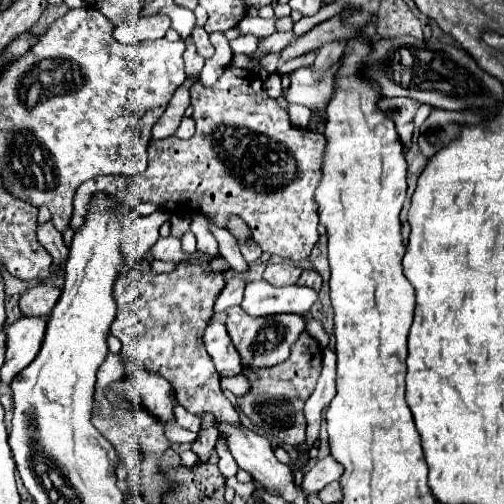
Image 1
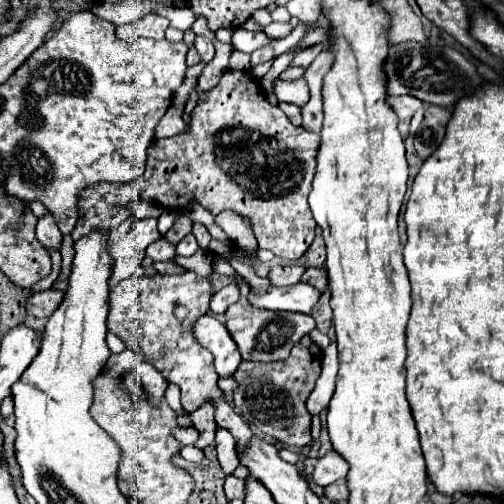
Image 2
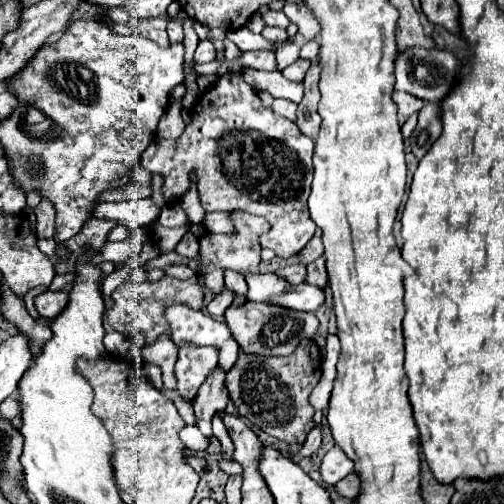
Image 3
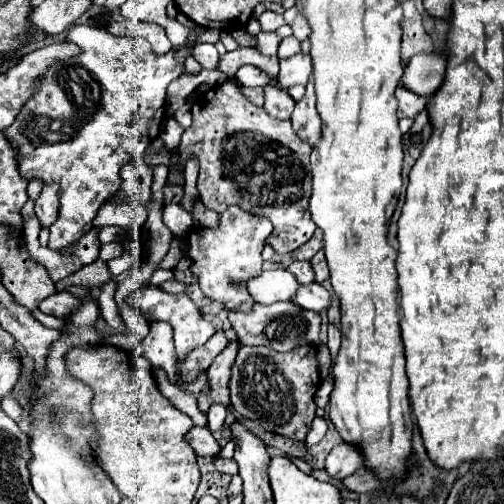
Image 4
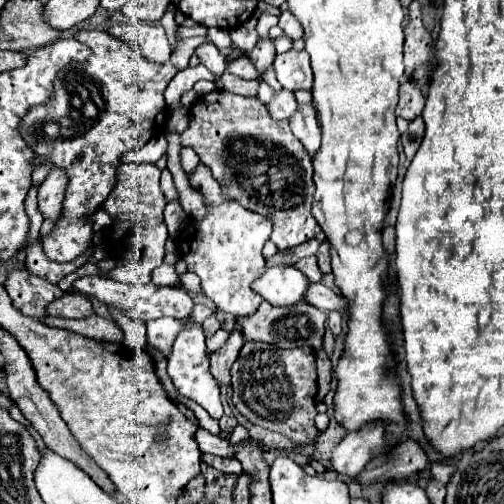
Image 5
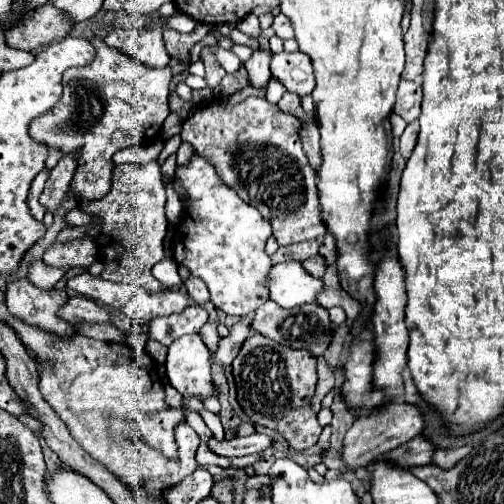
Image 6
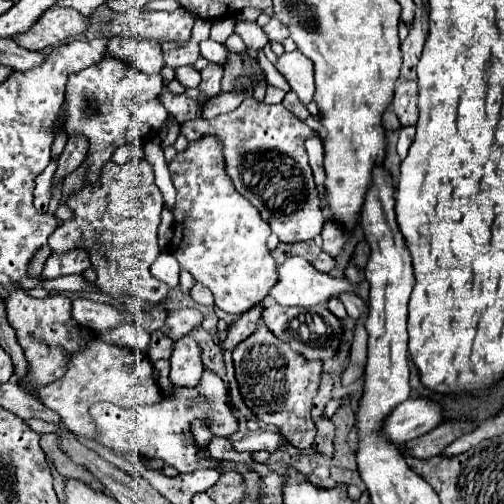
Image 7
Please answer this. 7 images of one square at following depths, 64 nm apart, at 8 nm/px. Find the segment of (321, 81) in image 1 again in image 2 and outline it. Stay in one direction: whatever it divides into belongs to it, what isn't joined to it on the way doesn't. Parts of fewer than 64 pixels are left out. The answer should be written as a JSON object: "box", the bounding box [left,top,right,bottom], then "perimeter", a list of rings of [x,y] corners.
{"box":[274,78,310,106],"perimeter":[[[298,78],[292,82],[276,80],[274,94],[278,96],[280,102],[290,102],[296,106],[304,106],[310,100],[310,90],[308,90],[308,84],[304,78]]]}

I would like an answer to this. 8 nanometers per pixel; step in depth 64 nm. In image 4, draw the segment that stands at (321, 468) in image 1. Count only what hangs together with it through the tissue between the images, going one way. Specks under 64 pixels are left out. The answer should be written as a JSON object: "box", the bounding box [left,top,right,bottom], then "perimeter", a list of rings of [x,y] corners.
{"box":[324,442,362,480],"perimeter":[[[344,442],[330,450],[326,464],[324,464],[326,474],[334,480],[342,480],[342,478],[354,474],[358,468],[362,468],[362,460],[360,460],[356,448],[352,448],[350,444],[344,444]]]}

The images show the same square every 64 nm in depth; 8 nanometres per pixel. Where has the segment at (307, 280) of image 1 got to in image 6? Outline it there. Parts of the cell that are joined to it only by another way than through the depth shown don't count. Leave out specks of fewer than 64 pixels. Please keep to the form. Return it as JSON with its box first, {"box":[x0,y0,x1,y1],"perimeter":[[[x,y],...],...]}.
{"box":[318,234,336,266],"perimeter":[[[326,234],[326,236],[324,236],[322,246],[320,246],[320,252],[318,252],[318,254],[322,254],[322,258],[326,260],[326,266],[330,266],[330,264],[334,264],[334,262],[336,262],[336,244],[334,244],[334,240],[332,240],[332,236],[330,236],[330,234]]]}

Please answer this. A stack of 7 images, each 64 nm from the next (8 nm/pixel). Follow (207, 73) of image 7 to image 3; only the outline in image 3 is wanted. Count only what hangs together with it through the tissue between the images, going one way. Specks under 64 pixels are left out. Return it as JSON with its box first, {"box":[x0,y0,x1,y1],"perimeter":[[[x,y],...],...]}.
{"box":[194,40,216,64],"perimeter":[[[200,40],[198,42],[198,48],[196,48],[196,54],[194,54],[194,60],[198,62],[198,64],[206,64],[206,62],[210,62],[210,60],[214,60],[216,58],[216,48],[214,48],[214,44],[210,42],[210,40]]]}

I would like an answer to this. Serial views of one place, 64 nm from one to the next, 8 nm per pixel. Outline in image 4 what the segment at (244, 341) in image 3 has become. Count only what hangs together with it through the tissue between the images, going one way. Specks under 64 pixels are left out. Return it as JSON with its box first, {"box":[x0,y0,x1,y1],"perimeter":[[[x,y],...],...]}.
{"box":[228,302,320,352],"perimeter":[[[276,302],[270,306],[254,304],[250,312],[230,312],[228,320],[236,332],[238,344],[242,346],[268,346],[276,352],[290,352],[300,344],[318,344],[320,334],[320,316],[316,312],[308,312],[296,308],[292,302]]]}

